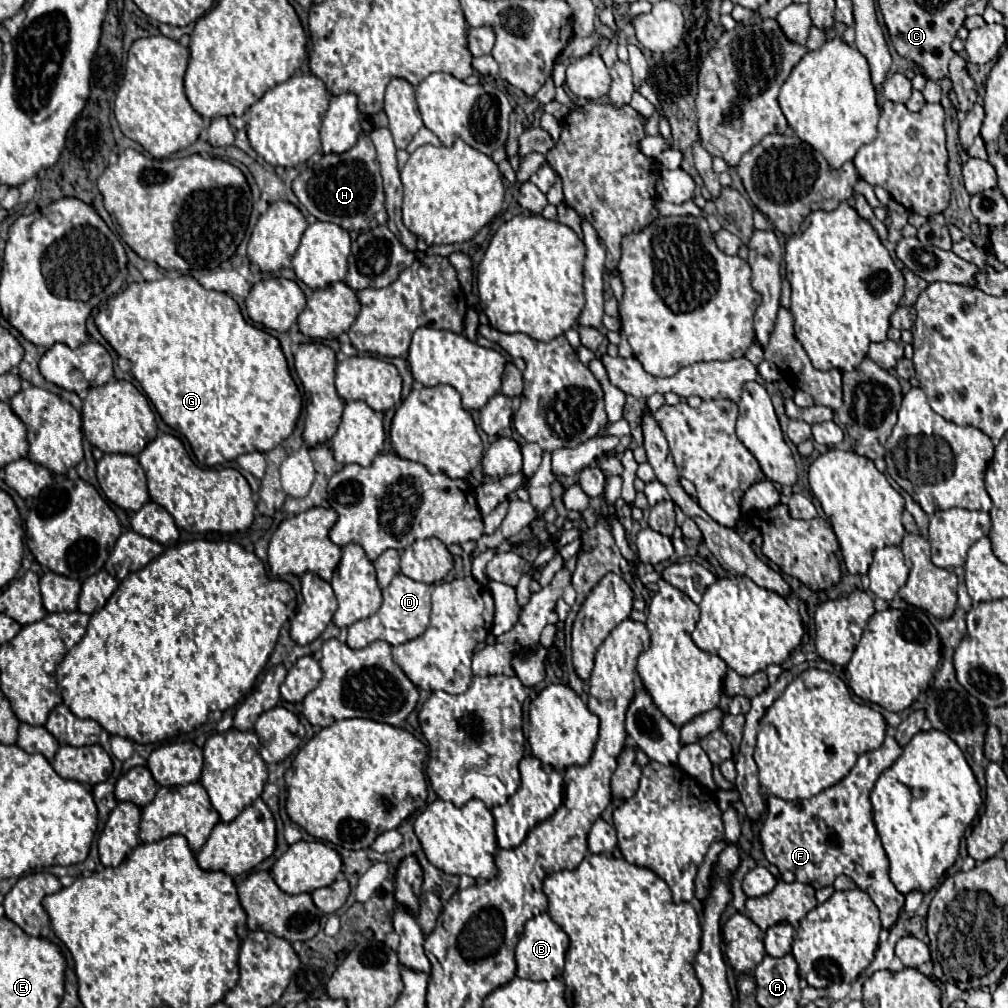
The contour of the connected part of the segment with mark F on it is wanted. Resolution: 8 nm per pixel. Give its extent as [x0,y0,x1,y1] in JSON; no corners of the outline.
[759,738,905,928]

